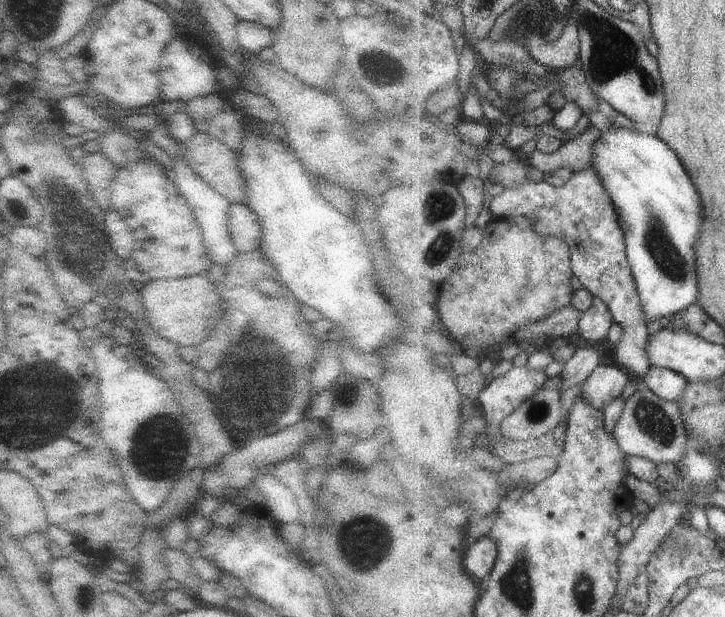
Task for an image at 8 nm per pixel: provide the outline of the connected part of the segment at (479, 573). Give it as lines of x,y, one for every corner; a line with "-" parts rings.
496,537
482,538
478,544
474,544
466,556
466,568
472,572
476,579
489,580
498,559
501,548

